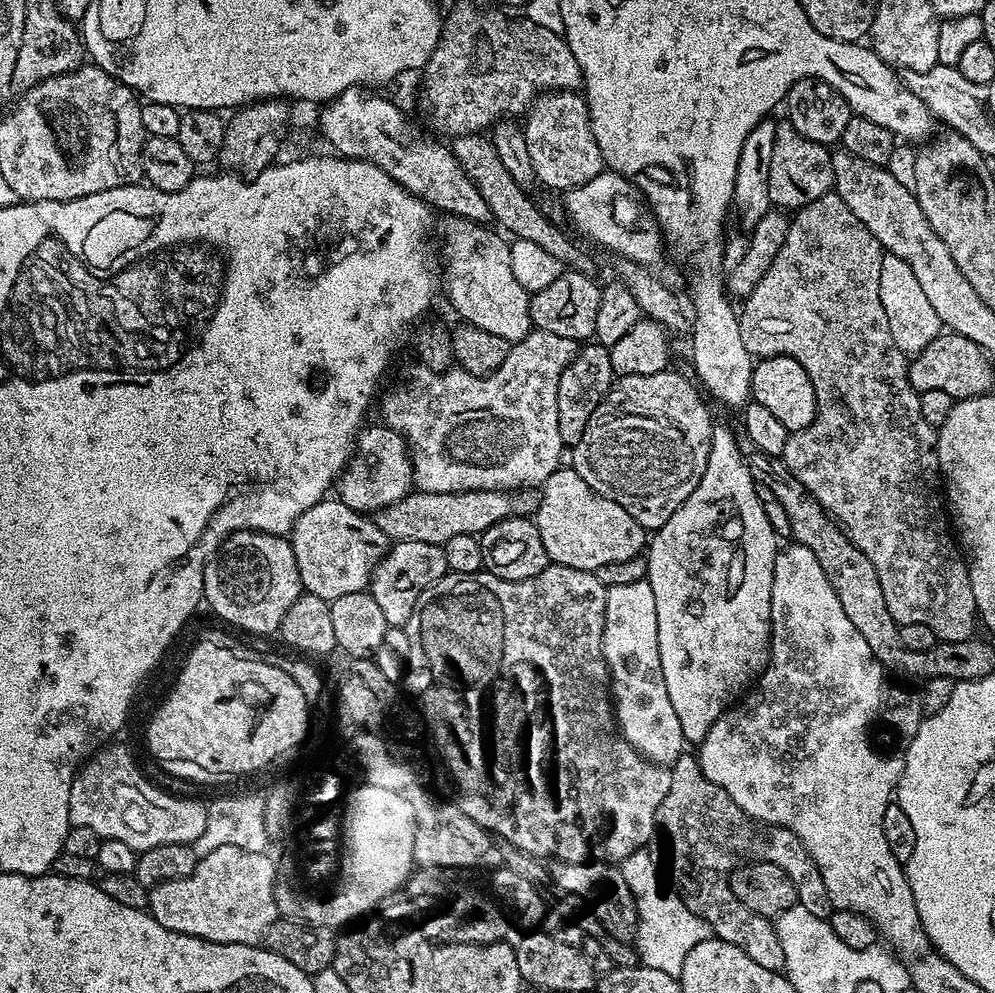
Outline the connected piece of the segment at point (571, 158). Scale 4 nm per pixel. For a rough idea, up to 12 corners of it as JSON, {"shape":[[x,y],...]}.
{"shape":[[541,95],[522,127],[541,185],[605,171],[588,101]]}

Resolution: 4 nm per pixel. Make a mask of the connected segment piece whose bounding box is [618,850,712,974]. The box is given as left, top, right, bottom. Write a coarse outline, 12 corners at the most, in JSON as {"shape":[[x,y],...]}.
{"shape":[[648,850],[618,867],[636,899],[640,964],[678,974],[712,936],[664,889]]}

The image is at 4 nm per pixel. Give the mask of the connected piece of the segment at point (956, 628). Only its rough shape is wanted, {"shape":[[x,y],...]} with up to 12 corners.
{"shape":[[835,191],[739,309],[816,420],[783,467],[878,570],[894,622],[978,628],[882,310],[884,247]]}

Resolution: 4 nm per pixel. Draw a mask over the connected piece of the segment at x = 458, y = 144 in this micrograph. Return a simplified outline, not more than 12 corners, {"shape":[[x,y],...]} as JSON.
{"shape":[[487,135],[450,147],[489,217],[573,272],[591,258],[510,178]]}

